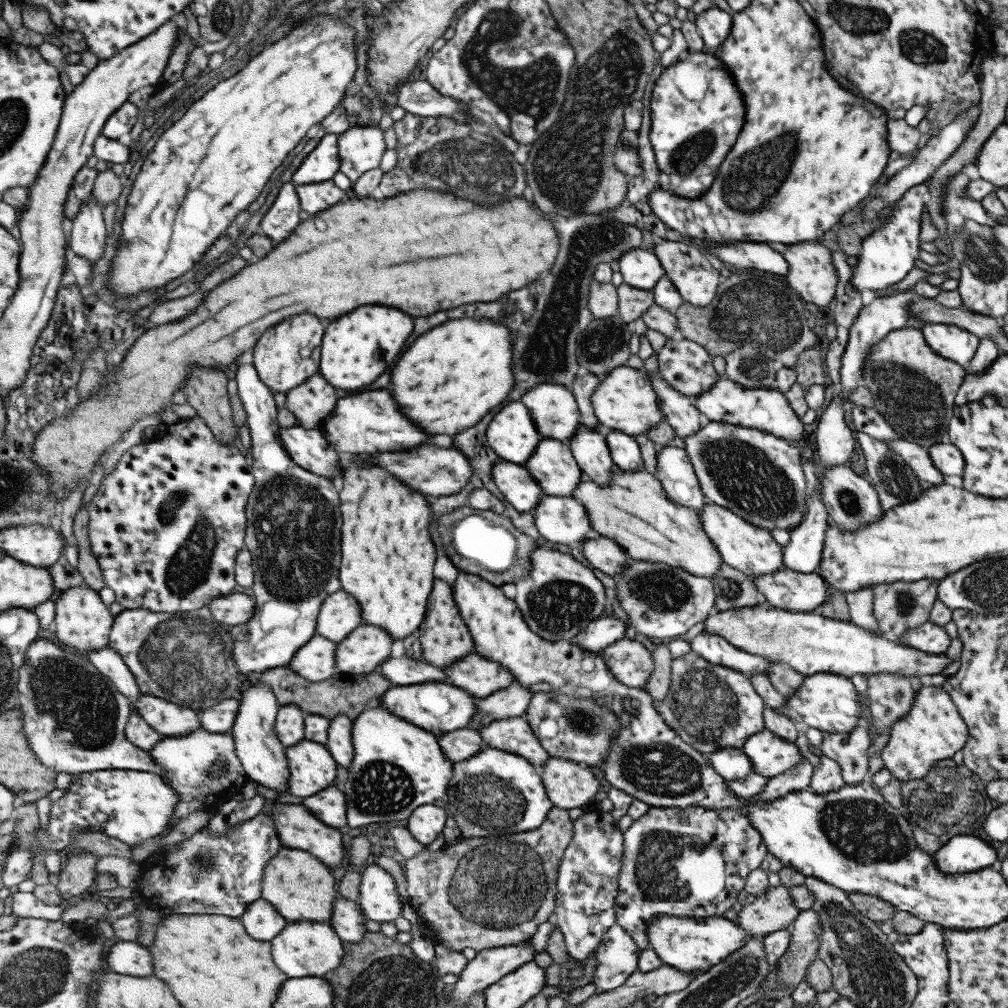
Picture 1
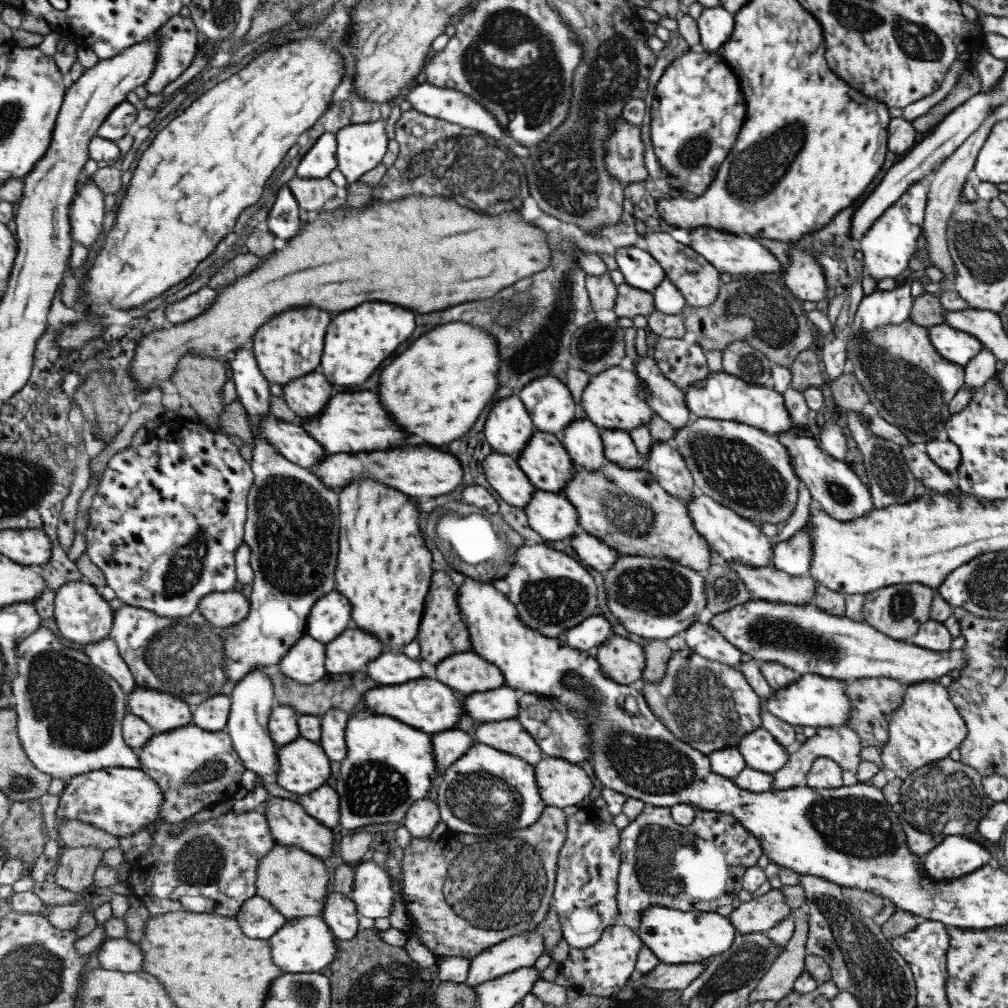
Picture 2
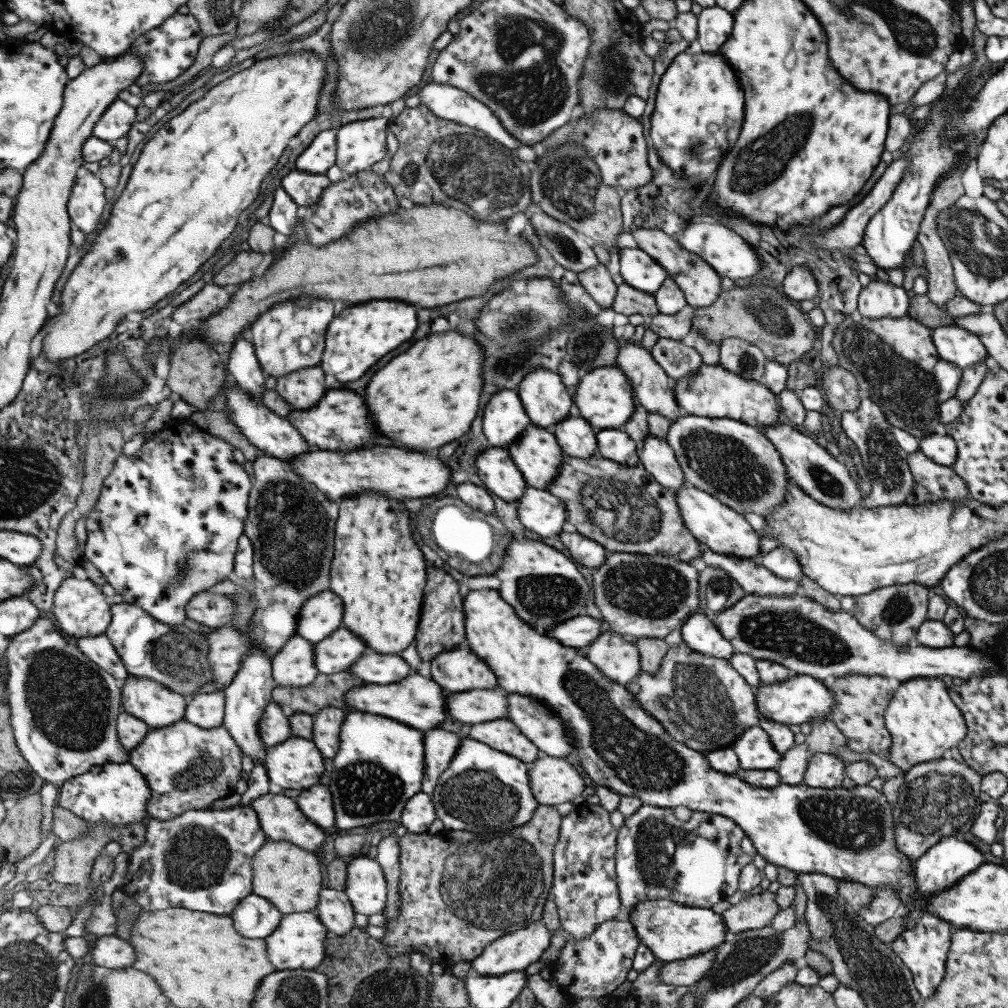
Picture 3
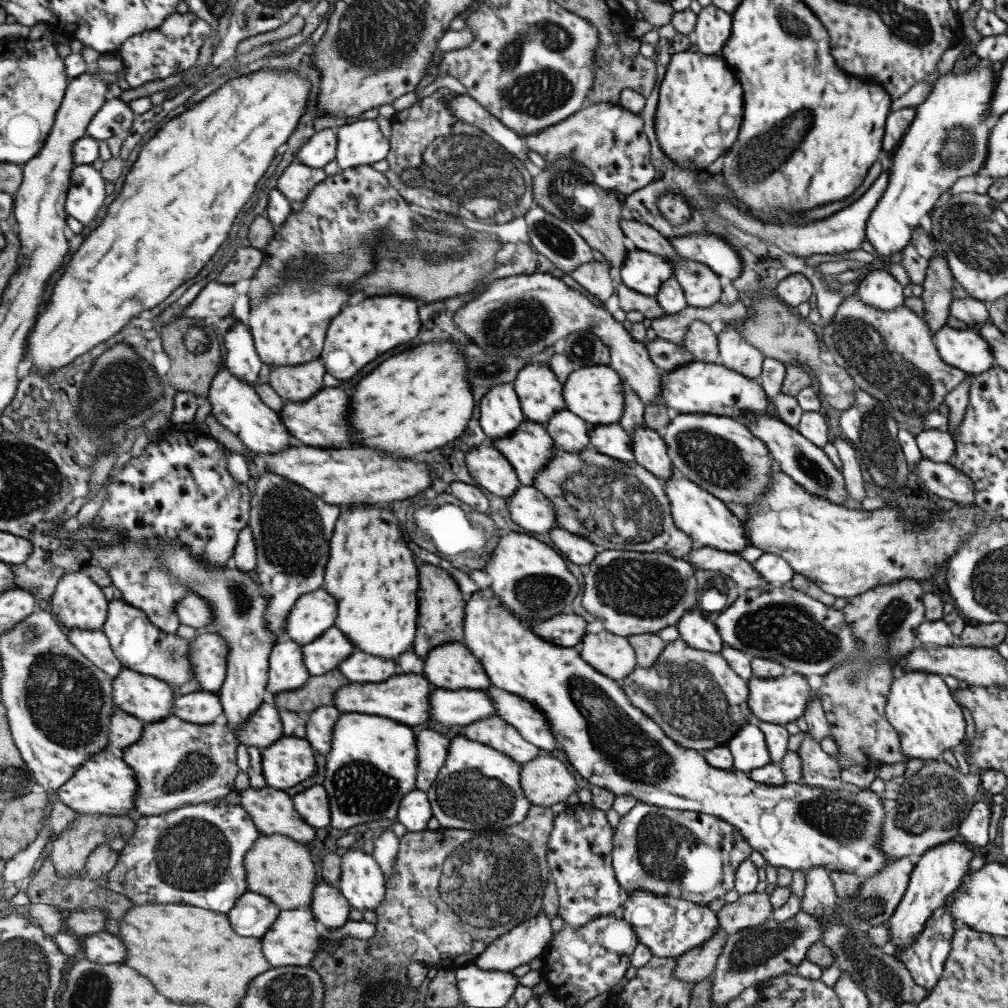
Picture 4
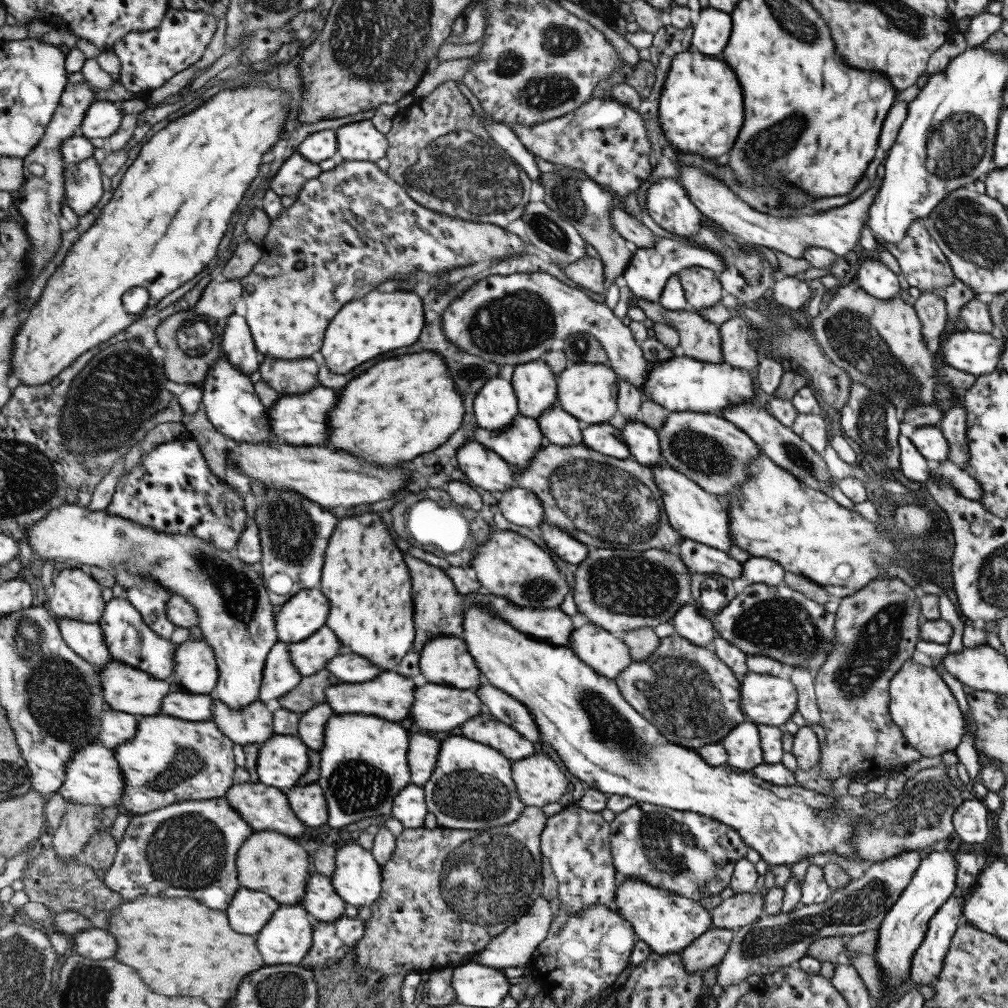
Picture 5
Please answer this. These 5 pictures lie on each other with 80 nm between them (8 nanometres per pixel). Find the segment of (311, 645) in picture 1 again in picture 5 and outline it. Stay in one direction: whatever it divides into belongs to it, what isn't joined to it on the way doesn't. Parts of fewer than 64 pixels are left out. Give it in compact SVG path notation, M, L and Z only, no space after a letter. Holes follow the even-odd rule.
M278 642L266 660L263 684L260 686L260 701L280 699L298 687L304 676L294 666L287 642Z

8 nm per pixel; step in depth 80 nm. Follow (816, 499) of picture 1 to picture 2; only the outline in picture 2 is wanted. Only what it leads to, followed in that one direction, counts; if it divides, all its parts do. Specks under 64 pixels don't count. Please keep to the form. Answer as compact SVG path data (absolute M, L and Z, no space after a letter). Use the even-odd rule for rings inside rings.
M805 524L786 541L773 546L770 566L789 576L807 575L810 561L810 526Z

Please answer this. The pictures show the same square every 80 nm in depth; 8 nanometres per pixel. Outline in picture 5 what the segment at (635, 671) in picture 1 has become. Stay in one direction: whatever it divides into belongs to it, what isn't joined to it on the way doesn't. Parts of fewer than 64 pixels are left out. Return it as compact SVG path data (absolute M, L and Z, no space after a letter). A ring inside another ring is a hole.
M592 623L570 633L567 646L597 674L614 679L631 662L628 646L616 636Z

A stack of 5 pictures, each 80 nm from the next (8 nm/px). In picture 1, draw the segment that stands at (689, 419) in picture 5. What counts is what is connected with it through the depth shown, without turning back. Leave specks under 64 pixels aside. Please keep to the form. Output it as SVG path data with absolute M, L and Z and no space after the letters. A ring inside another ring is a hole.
M704 421L703 424L689 436L683 437L683 450L693 467L695 477L697 477L697 483L699 483L699 489L708 502L722 506L727 510L733 512L733 514L739 515L745 522L751 523L753 526L767 529L770 531L772 528L781 528L783 530L794 529L802 520L801 512L805 508L805 481L803 471L801 471L801 458L800 449L797 444L789 443L782 438L775 438L775 435L767 434L766 432L755 430L752 428L742 427L741 425L731 425L721 422Z

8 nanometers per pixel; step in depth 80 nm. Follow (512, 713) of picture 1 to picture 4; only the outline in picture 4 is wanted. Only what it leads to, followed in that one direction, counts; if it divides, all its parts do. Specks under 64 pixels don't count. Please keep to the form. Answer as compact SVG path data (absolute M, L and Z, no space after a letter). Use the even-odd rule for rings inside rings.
M434 687L428 694L426 708L428 720L439 722L443 726L466 724L493 716L494 708L486 691L449 690Z

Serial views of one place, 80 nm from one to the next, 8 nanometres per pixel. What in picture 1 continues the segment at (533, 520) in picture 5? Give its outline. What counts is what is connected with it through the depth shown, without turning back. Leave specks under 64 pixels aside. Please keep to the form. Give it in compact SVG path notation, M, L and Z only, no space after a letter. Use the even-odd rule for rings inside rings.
M543 495L529 513L537 532L549 542L573 545L594 536L585 509L571 496Z

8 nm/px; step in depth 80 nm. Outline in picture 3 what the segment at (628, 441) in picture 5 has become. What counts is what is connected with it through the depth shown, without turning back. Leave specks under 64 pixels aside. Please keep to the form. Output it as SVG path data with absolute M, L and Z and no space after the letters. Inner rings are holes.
M648 432L638 447L640 447L639 464L657 484L673 493L687 484L685 476L675 460L675 455L664 438L657 438Z

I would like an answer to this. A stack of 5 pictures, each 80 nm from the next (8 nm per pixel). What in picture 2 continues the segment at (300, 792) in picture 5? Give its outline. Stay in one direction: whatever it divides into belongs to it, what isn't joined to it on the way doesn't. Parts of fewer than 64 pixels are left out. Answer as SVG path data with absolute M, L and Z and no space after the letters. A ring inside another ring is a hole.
M323 785L315 792L300 795L299 803L302 803L313 818L319 819L319 823L334 829L339 826L340 820L340 794L336 787Z

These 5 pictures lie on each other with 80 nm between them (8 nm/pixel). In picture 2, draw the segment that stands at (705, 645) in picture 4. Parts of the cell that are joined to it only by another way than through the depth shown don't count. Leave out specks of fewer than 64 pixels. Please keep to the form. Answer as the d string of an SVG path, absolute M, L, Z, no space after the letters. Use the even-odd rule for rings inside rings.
M693 622L681 634L686 647L690 648L695 654L738 670L738 664L742 661L742 652L739 652L730 642L727 642L722 634L713 630L710 624Z

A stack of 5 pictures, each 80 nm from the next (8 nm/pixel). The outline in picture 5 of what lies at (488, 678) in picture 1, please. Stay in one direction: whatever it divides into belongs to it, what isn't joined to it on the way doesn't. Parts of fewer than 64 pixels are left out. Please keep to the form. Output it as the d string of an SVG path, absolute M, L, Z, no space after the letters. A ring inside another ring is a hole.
M441 636L431 638L425 642L419 652L418 667L419 680L433 684L453 687L459 690L474 689L483 682L483 678L476 667L475 661L466 649L461 636Z

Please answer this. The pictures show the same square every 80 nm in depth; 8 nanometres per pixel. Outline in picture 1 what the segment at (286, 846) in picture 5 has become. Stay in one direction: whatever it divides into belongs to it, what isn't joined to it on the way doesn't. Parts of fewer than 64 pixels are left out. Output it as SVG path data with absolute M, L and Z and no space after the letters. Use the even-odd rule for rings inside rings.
M283 847L269 864L263 879L263 899L271 902L289 922L331 922L339 888L330 868L305 850Z

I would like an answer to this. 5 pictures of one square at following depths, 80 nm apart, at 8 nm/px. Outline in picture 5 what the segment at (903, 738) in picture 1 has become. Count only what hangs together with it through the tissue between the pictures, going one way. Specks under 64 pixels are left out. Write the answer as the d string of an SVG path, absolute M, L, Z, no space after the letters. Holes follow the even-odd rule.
M911 658L903 661L899 670L890 678L888 711L906 743L921 756L932 758L945 751L954 751L963 736L963 715L940 673L933 666L923 666Z

